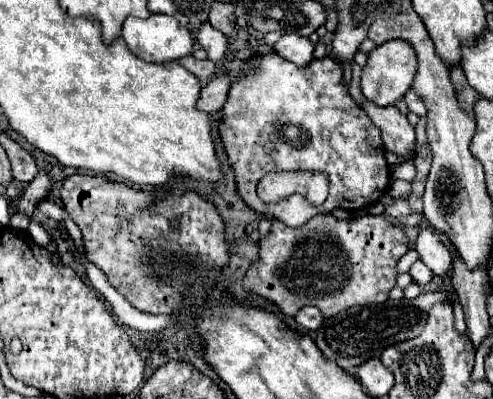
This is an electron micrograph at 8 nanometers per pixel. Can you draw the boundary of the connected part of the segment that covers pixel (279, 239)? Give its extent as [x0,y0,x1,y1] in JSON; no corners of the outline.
[243,213,409,317]

